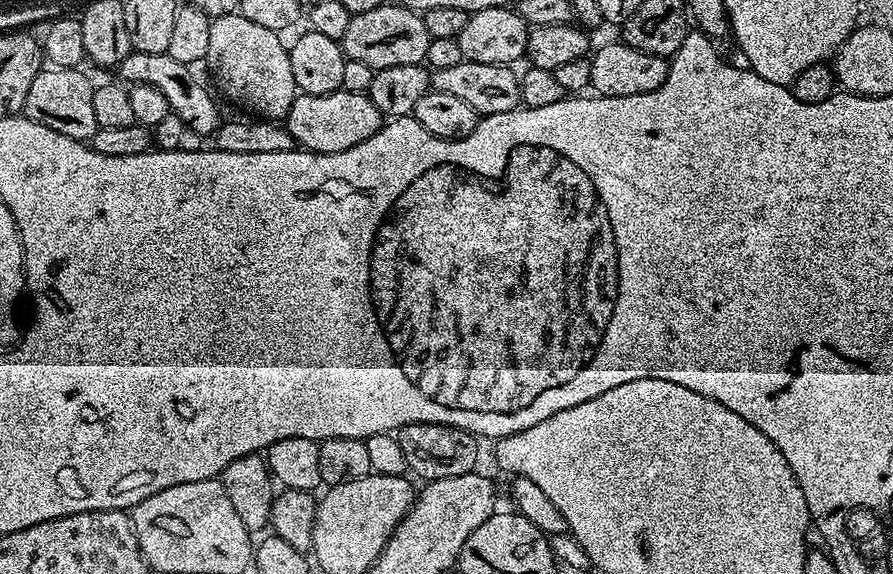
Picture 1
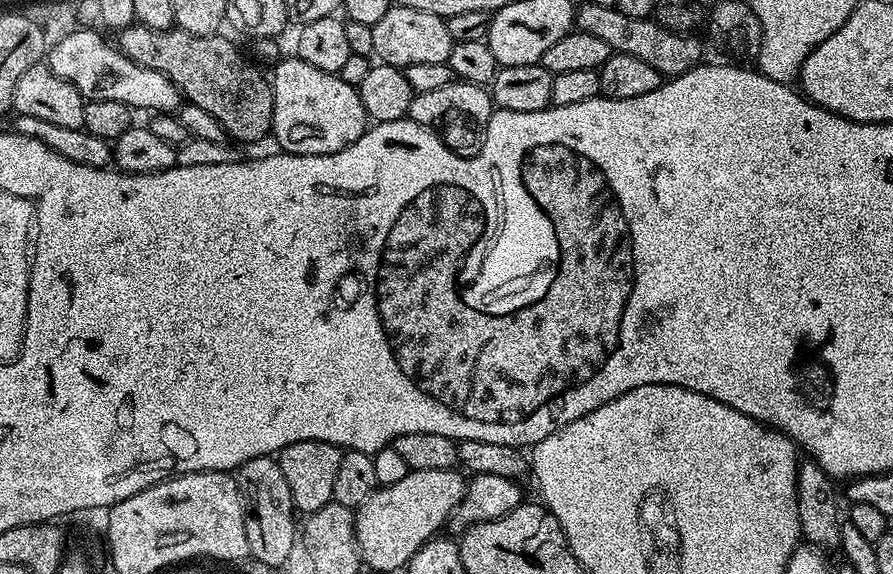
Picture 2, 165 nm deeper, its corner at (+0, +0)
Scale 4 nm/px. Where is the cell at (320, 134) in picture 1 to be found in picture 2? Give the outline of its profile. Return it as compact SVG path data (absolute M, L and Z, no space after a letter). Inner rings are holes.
M295 54L289 56L289 60L281 59L275 65L277 68L270 72L272 97L274 98L271 135L276 136L277 142L280 143L279 147L283 151L293 152L299 156L321 156L322 154L334 154L358 142L358 138L362 138L362 134L368 131L370 121L362 106L362 98L357 85L346 82L335 72L318 70L318 66L310 66L310 62L300 59Z

